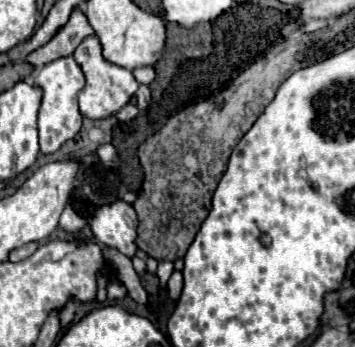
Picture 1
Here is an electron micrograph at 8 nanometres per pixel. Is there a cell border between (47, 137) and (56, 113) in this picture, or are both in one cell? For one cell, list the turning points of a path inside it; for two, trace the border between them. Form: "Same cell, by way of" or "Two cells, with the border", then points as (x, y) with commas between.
Same cell, by way of (43, 127)

